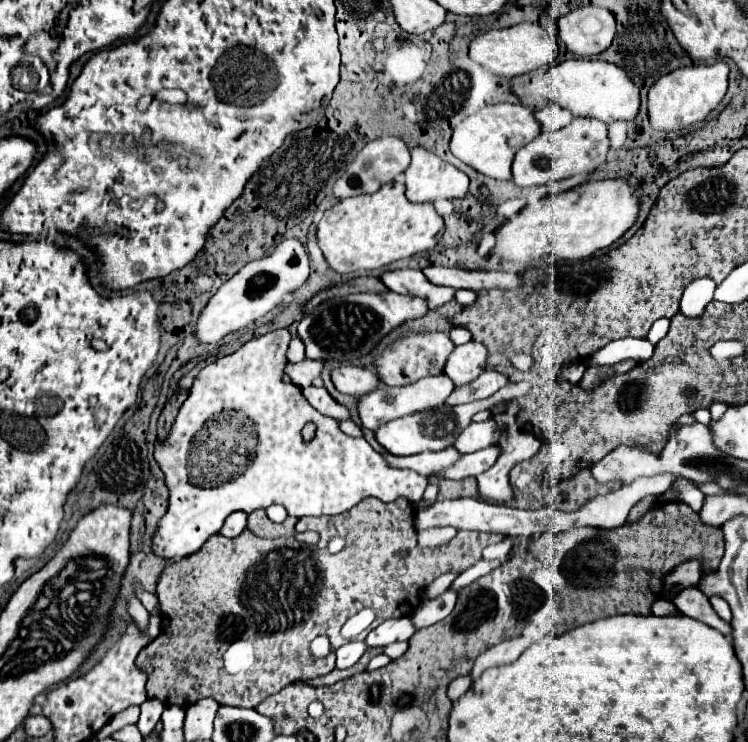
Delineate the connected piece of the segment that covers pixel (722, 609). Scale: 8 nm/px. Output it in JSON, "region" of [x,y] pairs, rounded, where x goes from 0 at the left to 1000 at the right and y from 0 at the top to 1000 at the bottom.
{"region":[[[952,803],[952,806],[949,806],[949,814],[952,814],[952,819],[957,822],[957,827],[960,827],[963,833],[968,833],[968,836],[979,836],[976,817],[973,817],[973,811],[971,811],[968,806],[963,806],[963,803]]]}

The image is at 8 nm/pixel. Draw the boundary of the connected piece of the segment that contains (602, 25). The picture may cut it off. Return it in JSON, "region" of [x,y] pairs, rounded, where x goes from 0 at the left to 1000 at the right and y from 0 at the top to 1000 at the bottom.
{"region":[[[781,8],[746,24],[749,57],[775,78],[805,73],[824,46],[824,27],[810,11]]]}

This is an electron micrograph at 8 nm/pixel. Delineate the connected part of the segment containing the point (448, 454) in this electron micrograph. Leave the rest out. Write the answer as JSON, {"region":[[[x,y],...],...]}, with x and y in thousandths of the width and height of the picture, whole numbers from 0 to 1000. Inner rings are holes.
{"region":[[[602,601],[591,609],[567,609],[567,612],[553,612],[553,615],[527,615],[513,606],[513,609],[508,609],[508,615],[524,631],[548,631],[548,633],[559,636],[561,642],[575,642],[583,633],[594,633],[594,631],[604,628],[607,623],[612,623],[618,617],[618,609],[612,612],[612,606],[607,606],[607,601]]]}

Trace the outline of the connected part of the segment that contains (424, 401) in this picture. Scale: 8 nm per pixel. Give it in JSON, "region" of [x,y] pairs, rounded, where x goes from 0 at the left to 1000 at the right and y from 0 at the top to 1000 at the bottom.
{"region":[[[596,504],[564,509],[564,512],[559,512],[559,515],[548,518],[548,520],[537,520],[537,523],[535,520],[529,520],[529,523],[508,520],[505,526],[500,526],[500,528],[495,528],[495,531],[481,536],[479,558],[481,558],[481,566],[484,566],[487,577],[505,580],[505,574],[513,574],[516,569],[524,569],[529,563],[537,563],[537,561],[545,561],[545,558],[553,558],[553,555],[578,553],[578,550],[591,547],[604,526],[607,526],[607,518],[604,518],[604,512]]]}

